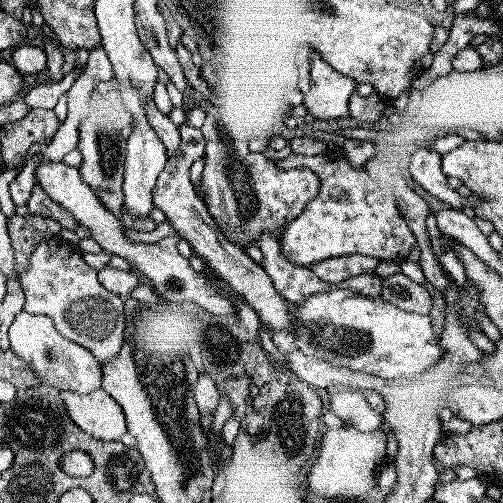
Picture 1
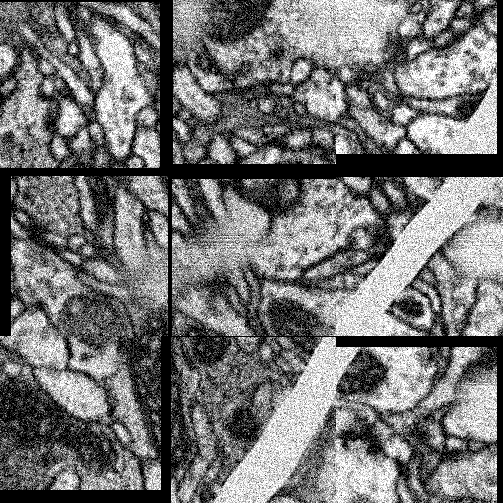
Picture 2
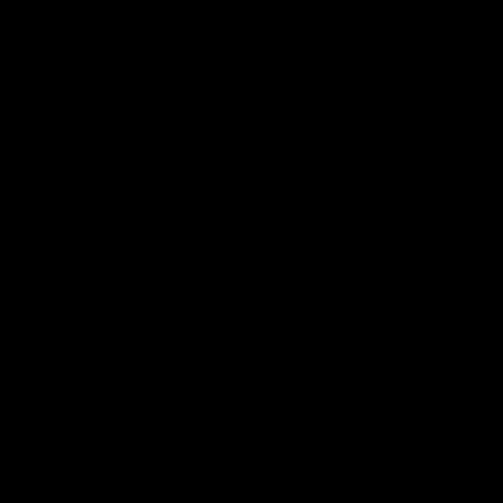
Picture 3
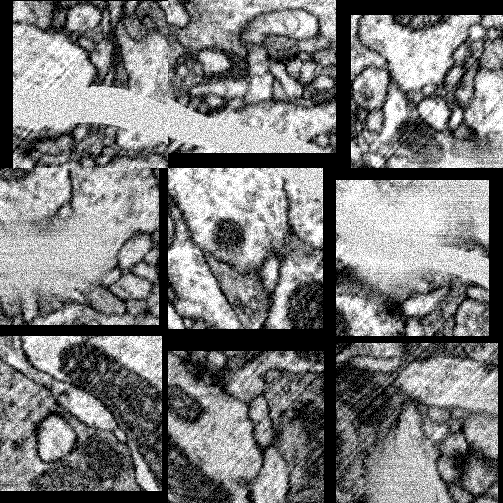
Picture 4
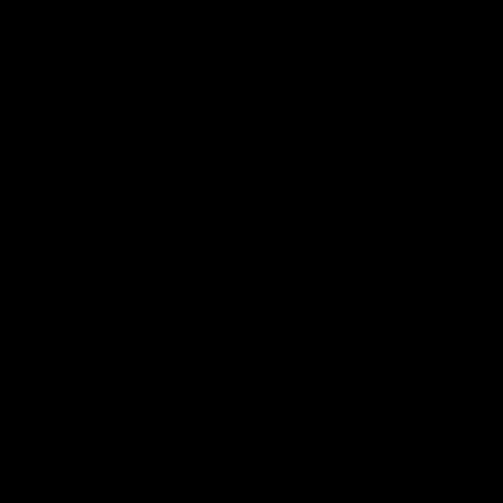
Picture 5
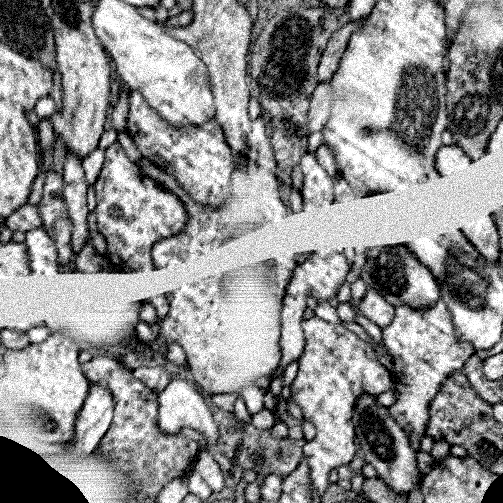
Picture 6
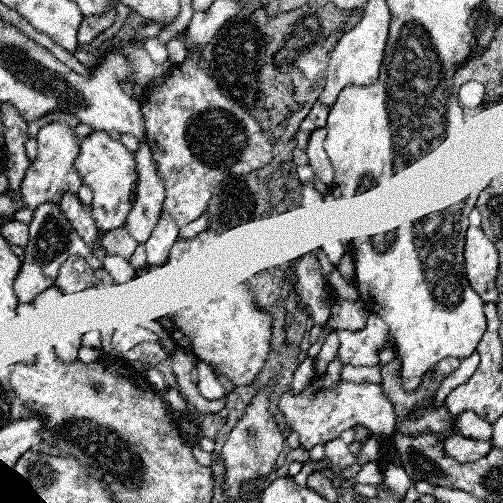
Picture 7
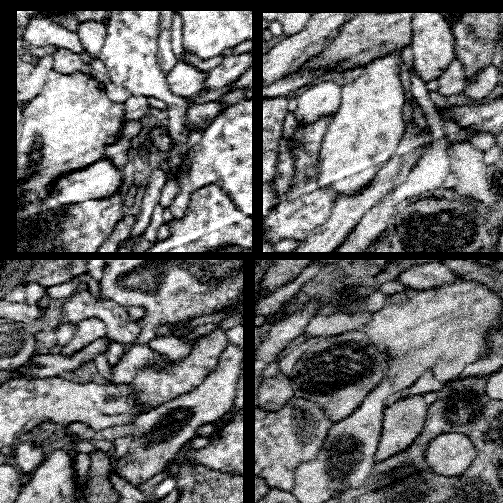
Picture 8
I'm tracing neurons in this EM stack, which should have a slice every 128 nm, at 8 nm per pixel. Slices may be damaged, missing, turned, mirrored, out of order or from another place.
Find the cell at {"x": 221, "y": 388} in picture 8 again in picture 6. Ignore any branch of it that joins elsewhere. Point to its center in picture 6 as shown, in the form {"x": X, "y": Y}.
{"x": 383, "y": 441}

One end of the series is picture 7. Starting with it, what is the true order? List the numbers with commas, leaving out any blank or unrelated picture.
7, 4, 6, 8, 1, 2

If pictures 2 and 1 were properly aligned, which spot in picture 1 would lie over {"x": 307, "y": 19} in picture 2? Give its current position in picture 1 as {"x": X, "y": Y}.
{"x": 319, "y": 34}

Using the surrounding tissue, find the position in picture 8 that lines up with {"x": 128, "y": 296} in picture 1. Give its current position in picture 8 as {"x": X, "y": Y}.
{"x": 289, "y": 387}

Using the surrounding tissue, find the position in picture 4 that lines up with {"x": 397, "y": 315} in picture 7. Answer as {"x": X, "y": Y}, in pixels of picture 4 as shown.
{"x": 109, "y": 317}

